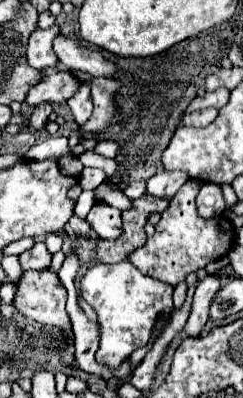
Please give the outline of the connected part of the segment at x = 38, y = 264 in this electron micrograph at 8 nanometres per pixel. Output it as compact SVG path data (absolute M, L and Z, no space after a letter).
M42 241L34 243L32 249L28 249L20 255L22 269L46 269L46 267L50 267L50 259L52 259L52 255L48 253L48 249Z

